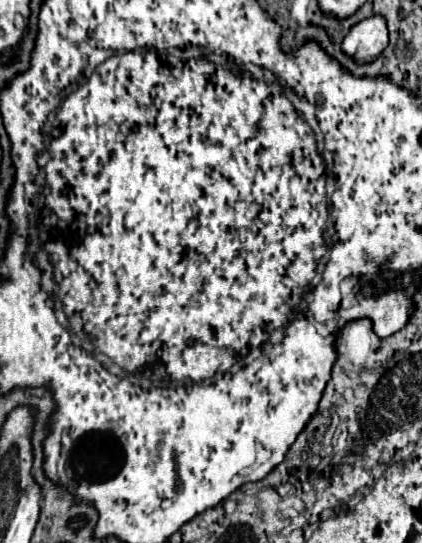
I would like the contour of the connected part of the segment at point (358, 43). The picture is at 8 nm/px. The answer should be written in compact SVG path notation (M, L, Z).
M381 16L367 18L355 24L345 36L341 50L357 64L373 62L387 46L387 24Z

